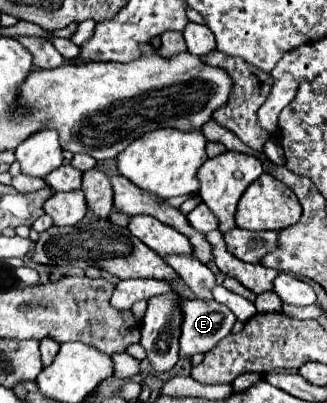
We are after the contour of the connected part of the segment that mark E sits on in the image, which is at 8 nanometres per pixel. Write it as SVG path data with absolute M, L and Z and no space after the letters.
M181 299L181 359L191 359L195 353L209 353L221 339L231 335L237 321L233 311L217 301Z

